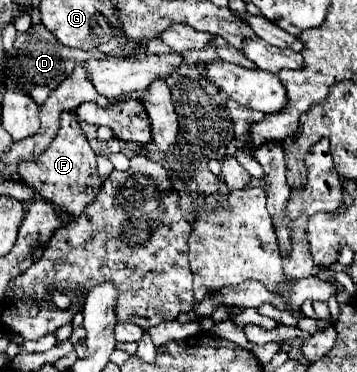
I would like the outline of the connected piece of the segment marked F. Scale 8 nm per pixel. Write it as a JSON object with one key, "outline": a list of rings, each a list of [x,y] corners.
{"outline":[[[70,112],[60,114],[60,128],[50,146],[32,162],[22,160],[18,164],[18,174],[22,182],[34,186],[38,194],[50,200],[58,210],[68,210],[68,214],[82,214],[102,186],[102,178],[96,170],[96,154],[90,148],[78,120]]]}

